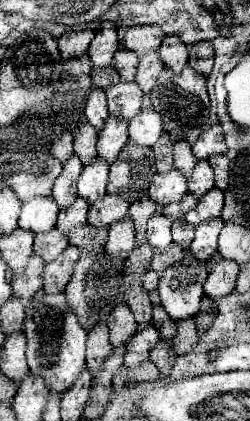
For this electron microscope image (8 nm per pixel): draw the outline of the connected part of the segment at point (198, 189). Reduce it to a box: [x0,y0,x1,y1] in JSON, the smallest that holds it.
[188,160,214,198]

